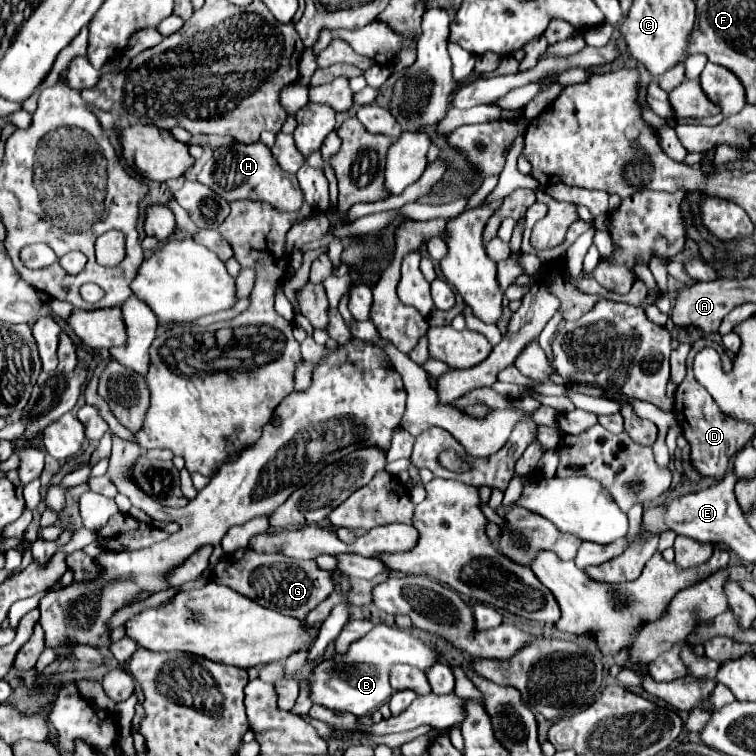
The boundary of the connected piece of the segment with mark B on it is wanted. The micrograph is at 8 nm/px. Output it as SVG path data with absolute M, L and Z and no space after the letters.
M378 623L366 637L354 641L346 655L336 653L334 659L322 661L316 667L314 675L310 677L312 701L334 711L350 711L356 717L362 717L372 709L378 709L384 701L392 697L392 687L390 687L392 665L409 664L420 671L426 671L438 661L440 661L440 651L436 649L436 645L426 645L422 639L414 637L406 629Z

